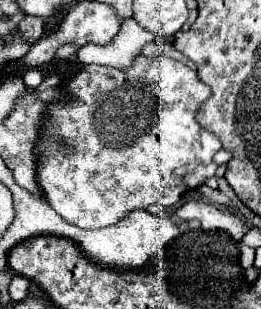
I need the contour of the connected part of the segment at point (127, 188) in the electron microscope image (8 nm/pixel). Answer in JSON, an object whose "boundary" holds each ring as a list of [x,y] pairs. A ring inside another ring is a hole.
{"boundary":[[[137,54],[137,58],[133,60],[133,66],[129,66],[129,70],[117,70],[113,66],[99,66],[99,64],[91,64],[85,66],[83,70],[79,70],[69,82],[67,86],[61,90],[65,94],[65,100],[57,100],[57,102],[49,102],[47,110],[45,110],[45,122],[41,126],[39,132],[39,144],[37,144],[37,182],[43,190],[45,200],[53,206],[55,212],[59,212],[67,222],[79,226],[79,228],[105,228],[115,224],[117,220],[121,220],[125,214],[133,212],[133,210],[141,210],[141,208],[149,208],[153,204],[161,204],[161,206],[173,206],[179,202],[181,194],[187,190],[195,190],[197,186],[201,186],[207,178],[215,176],[217,172],[217,164],[213,162],[213,154],[221,148],[221,142],[209,134],[205,128],[201,128],[195,122],[195,114],[201,102],[205,102],[211,96],[211,88],[205,86],[199,78],[197,72],[187,68],[185,64],[169,58],[169,56],[157,56],[157,58],[145,58],[143,54]]]}

